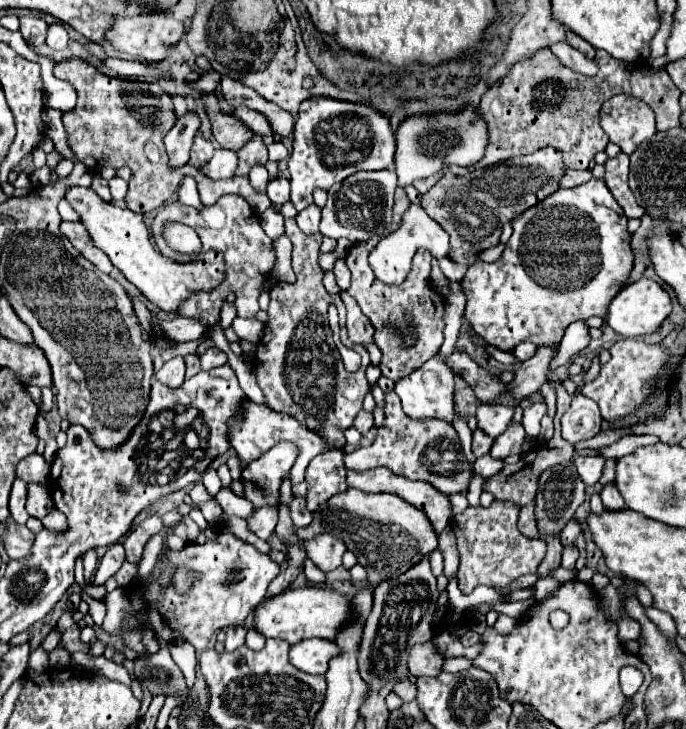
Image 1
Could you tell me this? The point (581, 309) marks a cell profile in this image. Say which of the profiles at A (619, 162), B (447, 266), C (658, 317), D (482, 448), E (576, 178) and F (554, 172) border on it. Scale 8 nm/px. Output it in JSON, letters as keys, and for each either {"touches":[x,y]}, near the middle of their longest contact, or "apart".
{"A":{"touches":[615,199]},"B":{"touches":[464,274]},"C":{"touches":[613,298]},"D":"apart","E":{"touches":[577,185]},"F":{"touches":[534,204]}}

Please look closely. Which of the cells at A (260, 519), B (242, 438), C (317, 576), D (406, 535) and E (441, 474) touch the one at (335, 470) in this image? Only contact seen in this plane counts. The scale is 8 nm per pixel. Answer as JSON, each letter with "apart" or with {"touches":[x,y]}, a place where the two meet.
{"A":"apart","B":{"touches":[311,459]},"C":"apart","D":{"touches":[329,499]},"E":{"touches":[343,463]}}

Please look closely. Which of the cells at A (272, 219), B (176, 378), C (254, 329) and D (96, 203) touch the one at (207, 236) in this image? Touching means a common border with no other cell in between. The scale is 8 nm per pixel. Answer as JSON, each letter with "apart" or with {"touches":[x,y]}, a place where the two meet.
{"A":{"touches":[263,229]},"B":"apart","C":{"touches":[245,317]},"D":{"touches":[218,286]}}

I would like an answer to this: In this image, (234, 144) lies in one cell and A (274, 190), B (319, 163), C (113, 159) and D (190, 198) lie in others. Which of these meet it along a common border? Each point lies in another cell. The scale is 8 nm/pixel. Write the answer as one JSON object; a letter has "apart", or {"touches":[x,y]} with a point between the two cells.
{"A":"apart","B":"apart","C":"apart","D":"apart"}

